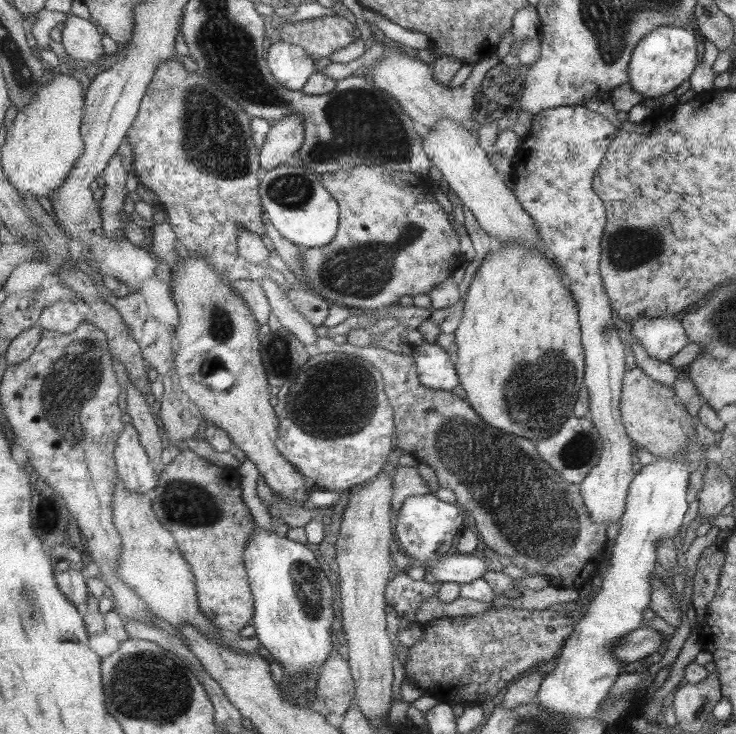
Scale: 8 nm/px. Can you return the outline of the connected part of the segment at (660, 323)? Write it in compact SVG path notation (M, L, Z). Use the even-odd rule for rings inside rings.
M639 318L631 324L631 336L645 348L652 358L667 363L673 354L677 354L687 338L681 324L671 318Z

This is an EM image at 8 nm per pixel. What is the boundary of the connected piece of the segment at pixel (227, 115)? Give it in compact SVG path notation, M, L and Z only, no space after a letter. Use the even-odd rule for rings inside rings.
M174 58L163 60L145 90L136 120L130 125L125 139L134 156L138 183L157 196L158 207L166 207L163 210L168 213L169 226L186 254L205 257L213 269L224 272L231 268L239 252L237 235L240 230L265 237L265 214L260 196L257 196L255 178L259 152L249 134L249 114L203 74L197 70L188 72Z

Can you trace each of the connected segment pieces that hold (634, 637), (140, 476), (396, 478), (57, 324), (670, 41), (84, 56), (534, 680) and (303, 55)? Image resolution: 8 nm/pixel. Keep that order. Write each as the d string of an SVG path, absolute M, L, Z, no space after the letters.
M641 625L639 629L633 630L631 634L620 639L613 654L624 665L636 662L656 651L661 638L660 633L650 629L647 625Z
M131 423L116 441L116 476L131 493L151 494L155 474L147 462L148 453L140 446L139 435Z
M396 465L393 468L393 494L391 504L391 516L397 517L397 510L401 508L403 500L407 496L419 496L419 494L429 493L427 481L421 478L415 467L401 467Z
M59 301L43 308L37 320L37 326L50 332L67 334L73 332L83 320L74 303Z
M660 26L645 34L633 49L628 62L628 84L631 90L649 98L661 98L675 90L683 80L689 78L695 66L695 46L695 36L685 27Z
M65 14L65 22L61 31L60 46L73 60L87 60L95 62L105 54L101 47L100 34L95 25L87 19L71 14Z
M537 668L532 674L521 678L518 682L513 682L513 684L507 688L507 692L503 694L500 706L506 710L510 710L519 705L535 701L537 690L547 669L548 668Z
M279 40L279 56L281 58L268 58L268 69L271 71L273 78L289 90L300 91L301 86L307 84L311 72L315 70L313 61L304 47L294 45L293 43Z

